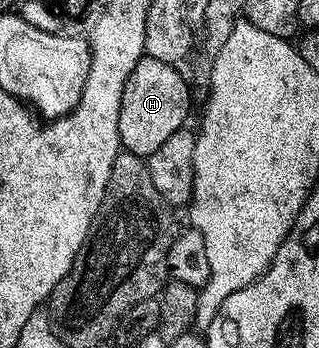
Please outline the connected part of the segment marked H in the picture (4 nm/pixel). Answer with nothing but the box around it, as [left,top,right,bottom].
[118,55,190,159]

